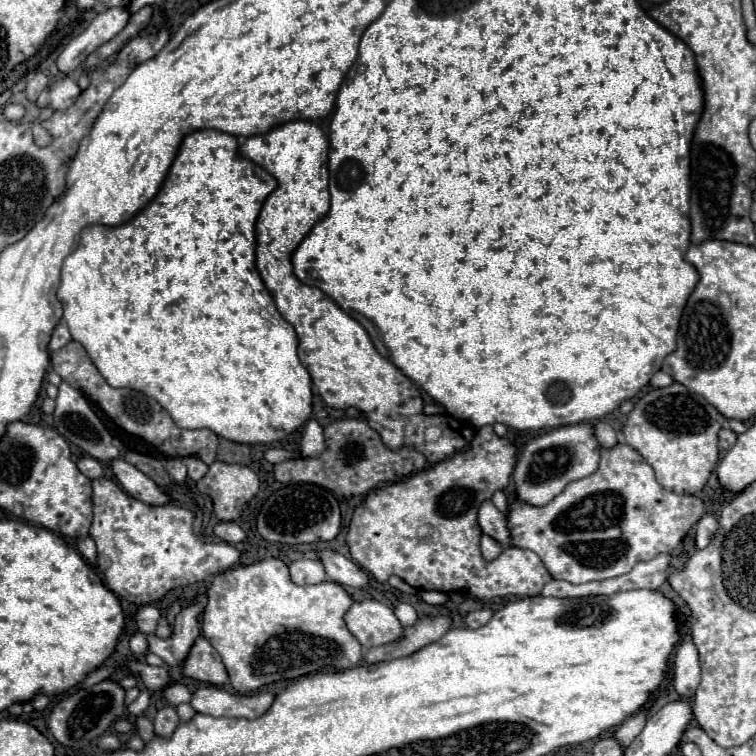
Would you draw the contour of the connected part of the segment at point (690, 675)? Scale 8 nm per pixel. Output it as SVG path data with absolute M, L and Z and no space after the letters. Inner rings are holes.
M683 641L673 659L673 687L681 697L693 697L701 679L697 649L691 641Z

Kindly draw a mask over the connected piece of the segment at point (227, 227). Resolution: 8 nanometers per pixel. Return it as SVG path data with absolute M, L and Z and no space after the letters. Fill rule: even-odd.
M205 129L205 131L195 131L195 133L187 135L187 137L183 139L181 147L179 147L179 153L177 153L177 157L175 157L175 161L173 161L173 165L171 165L171 169L169 169L169 175L167 175L167 179L165 179L161 191L157 193L157 197L155 197L145 209L141 209L129 223L119 225L119 227L93 225L93 227L85 227L85 229L83 229L79 247L63 261L61 285L59 285L59 289L57 289L57 299L59 299L61 305L63 305L63 319L65 319L67 325L69 325L71 337L73 337L75 341L79 341L79 343L85 347L85 351L89 353L91 361L95 363L95 367L97 367L99 373L107 379L107 383L109 383L111 387L129 387L129 389L135 389L135 391L145 393L147 397L153 397L163 409L169 411L169 415L173 417L173 421L175 421L179 427L183 427L183 429L201 429L201 427L205 427L205 429L211 429L213 433L217 433L219 437L225 437L225 439L235 441L235 443L245 443L245 445L271 445L271 443L275 443L275 441L281 441L281 439L283 439L283 433L285 433L285 435L291 435L291 433L295 433L301 425L305 425L305 421L309 419L309 415L311 415L311 411L313 411L313 391L311 391L311 377L309 377L307 369L301 365L301 361L299 361L299 357L297 357L297 335L295 335L295 329L291 327L291 323L287 323L287 321L279 315L279 311L277 311L277 307L275 307L275 301L273 301L271 293L267 291L267 287L263 285L263 281L261 281L261 277L259 277L259 271L257 271L257 267L255 267L255 259L257 259L257 257L255 257L255 247L257 247L257 241L255 241L255 223L257 223L259 211L261 211L261 207L263 207L267 195L271 195L271 191L275 191L277 183L275 183L275 177L271 177L265 169L261 169L261 167L259 167L257 163L253 163L251 159L245 159L245 157L239 155L237 151L239 151L239 141L237 141L237 137L233 137L233 135L229 135L229 133L223 133L223 131Z

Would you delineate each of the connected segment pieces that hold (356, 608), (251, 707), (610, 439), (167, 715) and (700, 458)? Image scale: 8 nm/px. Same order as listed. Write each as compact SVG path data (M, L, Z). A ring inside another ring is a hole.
M375 599L355 601L345 615L345 623L365 649L393 643L403 635L403 625L395 617L393 609Z
M203 685L195 691L191 699L191 707L203 715L215 717L243 717L243 719L257 719L271 707L275 695L269 691L257 695L239 695L227 693L215 685Z
M597 421L593 425L593 433L595 433L597 441L601 443L601 447L613 447L617 443L617 435L615 435L613 427L607 425L605 421Z
M163 707L155 717L155 735L159 737L171 737L175 733L175 727L179 727L179 715L173 707Z
M671 383L669 387L651 389L635 403L623 425L623 435L627 445L639 451L655 469L657 481L667 491L697 495L719 461L717 433L723 421L725 417L701 395L681 383Z

